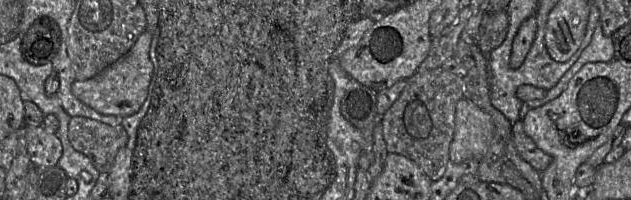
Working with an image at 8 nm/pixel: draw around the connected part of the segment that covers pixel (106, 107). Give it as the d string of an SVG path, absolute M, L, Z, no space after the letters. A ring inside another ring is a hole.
M145 29L126 54L98 75L86 80L75 80L71 86L73 95L88 107L104 115L123 118L137 112L146 99L153 72L150 59L151 39L152 32Z

